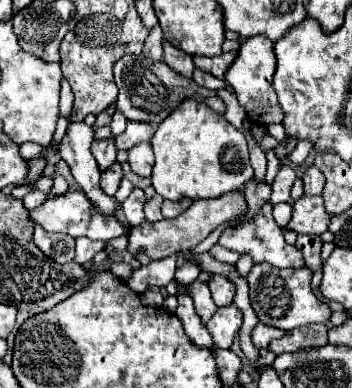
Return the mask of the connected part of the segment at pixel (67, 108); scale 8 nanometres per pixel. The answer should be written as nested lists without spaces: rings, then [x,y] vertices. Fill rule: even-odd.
[[[62,81],[62,93],[60,93],[60,115],[70,123],[70,115],[72,115],[72,105],[74,105],[74,95],[70,91],[70,85],[66,81]]]

